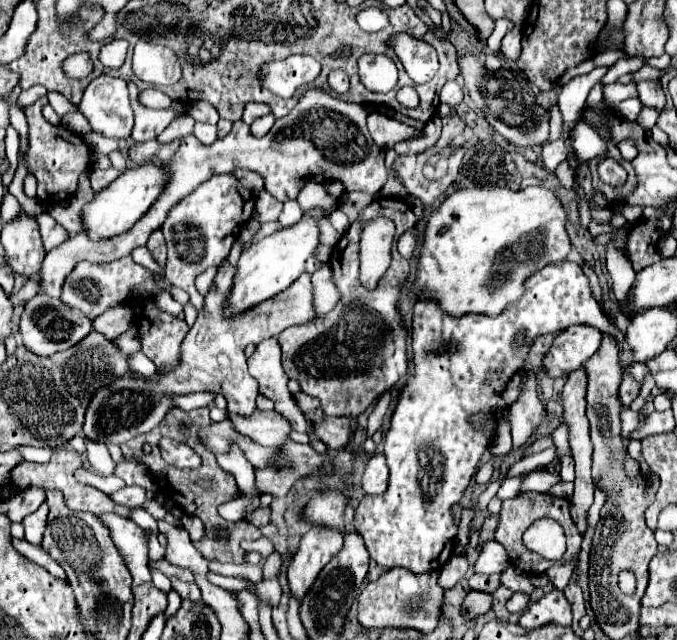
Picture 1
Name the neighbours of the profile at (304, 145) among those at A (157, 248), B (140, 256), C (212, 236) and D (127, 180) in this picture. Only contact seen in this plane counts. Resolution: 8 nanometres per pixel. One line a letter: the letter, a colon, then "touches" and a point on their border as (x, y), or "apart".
A: touches (150, 234)
B: touches (136, 247)
C: touches (192, 192)
D: touches (141, 217)

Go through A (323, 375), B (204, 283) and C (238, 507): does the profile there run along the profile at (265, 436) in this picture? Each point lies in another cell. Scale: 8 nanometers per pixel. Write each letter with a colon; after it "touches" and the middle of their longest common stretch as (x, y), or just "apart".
A: apart
B: apart
C: apart

